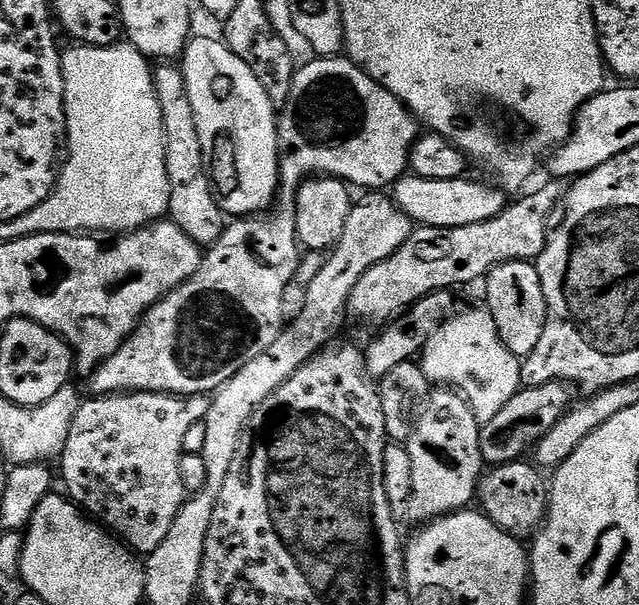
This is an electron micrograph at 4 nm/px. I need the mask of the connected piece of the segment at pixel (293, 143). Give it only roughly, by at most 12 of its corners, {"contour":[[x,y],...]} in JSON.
{"contour":[[346,57],[296,70],[270,214],[239,217],[89,377],[214,393],[269,349],[295,194],[408,174],[410,109]]}

